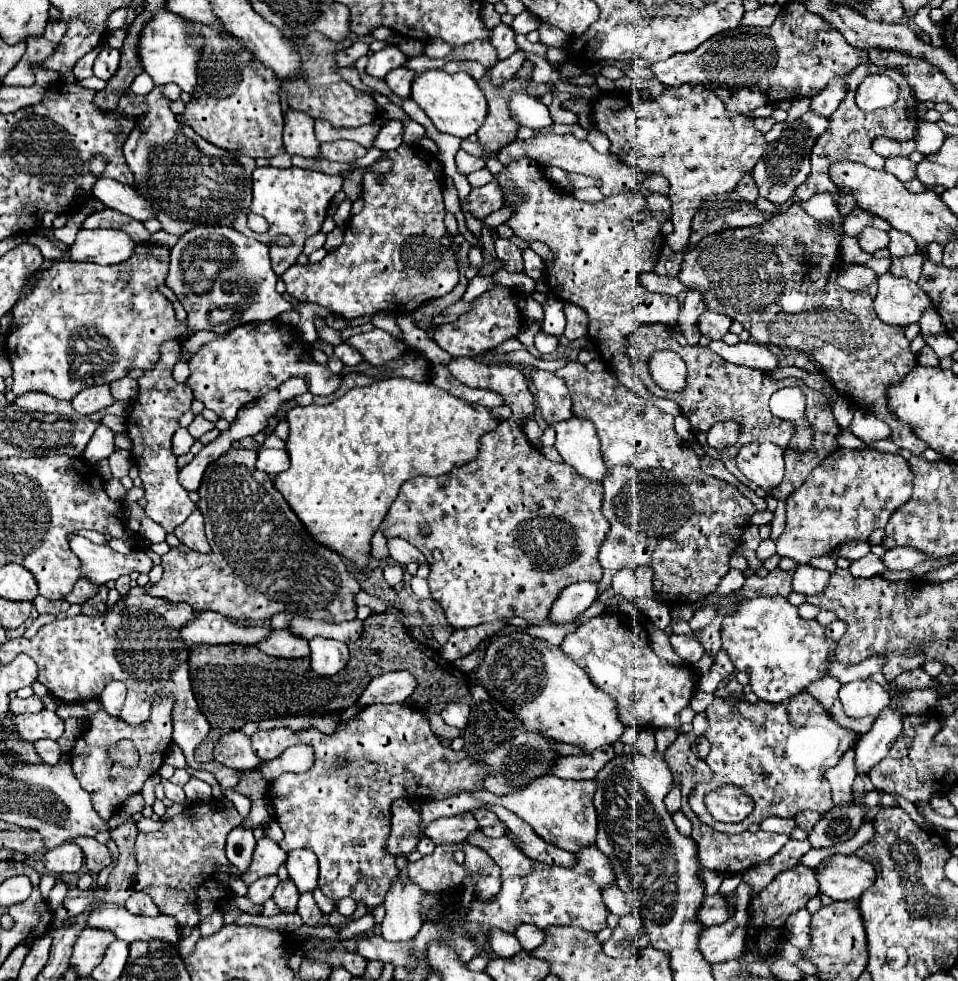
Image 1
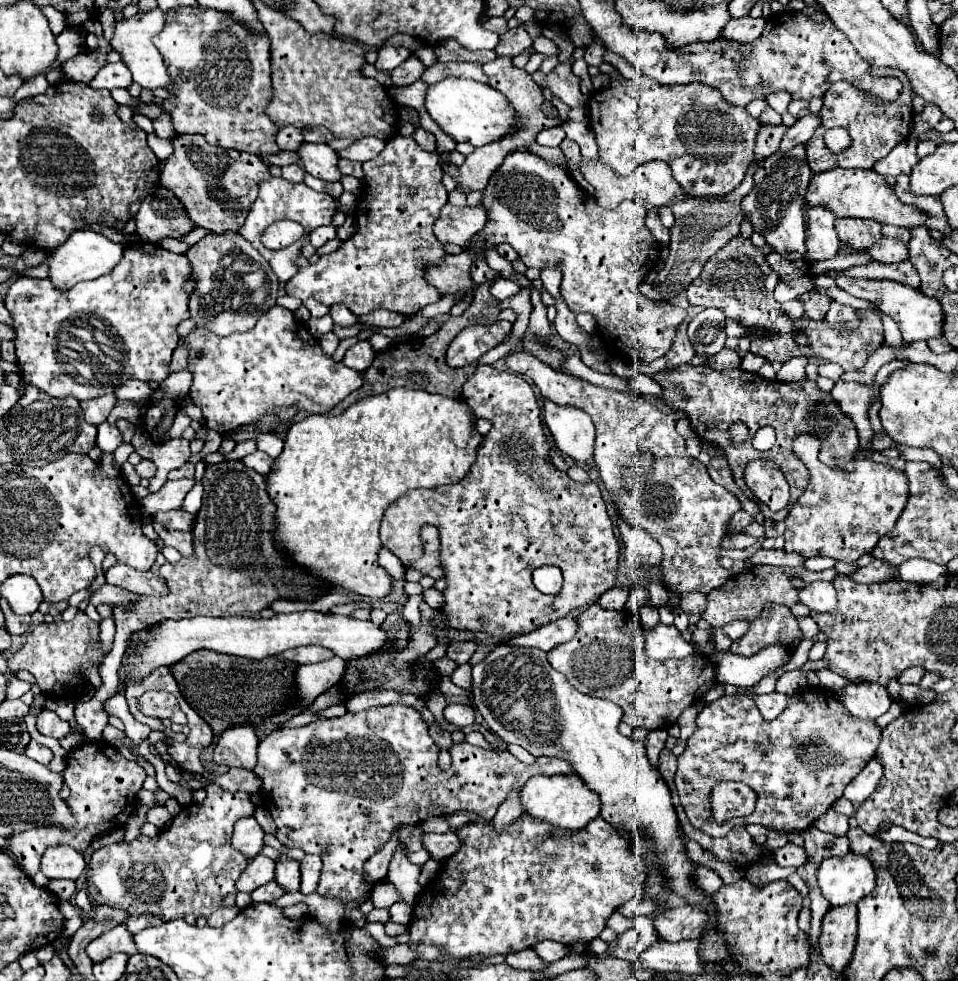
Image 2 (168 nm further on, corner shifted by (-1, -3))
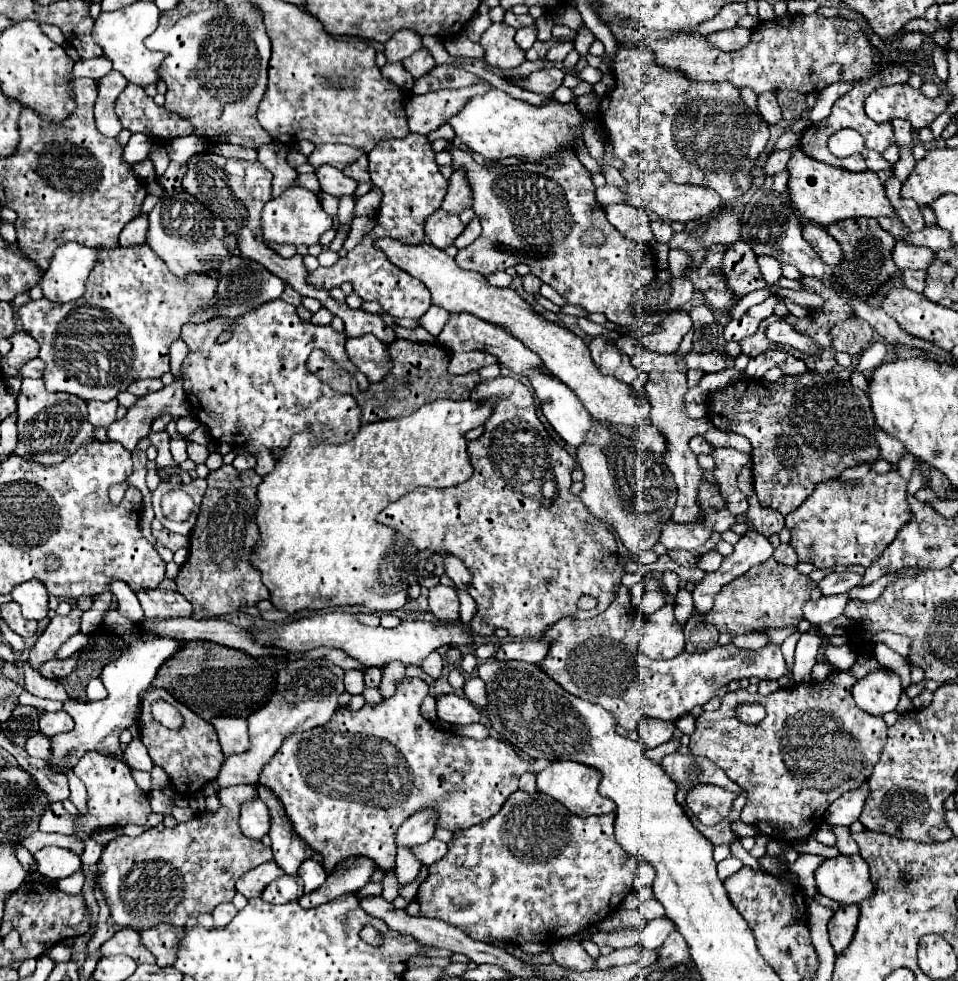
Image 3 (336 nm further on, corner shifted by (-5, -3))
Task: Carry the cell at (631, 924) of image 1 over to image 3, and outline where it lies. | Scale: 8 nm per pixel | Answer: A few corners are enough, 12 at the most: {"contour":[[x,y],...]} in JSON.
{"contour":[[669,918],[647,922],[641,930],[645,950],[657,950],[673,930]]}

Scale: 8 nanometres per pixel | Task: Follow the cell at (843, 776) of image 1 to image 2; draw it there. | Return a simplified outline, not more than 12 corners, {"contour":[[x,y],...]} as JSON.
{"contour":[[827,810],[815,826],[833,836],[845,836],[849,818]]}

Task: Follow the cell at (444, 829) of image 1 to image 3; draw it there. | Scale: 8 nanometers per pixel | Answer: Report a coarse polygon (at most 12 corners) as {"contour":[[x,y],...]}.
{"contour":[[431,838],[415,846],[415,854],[425,866],[445,858],[449,846]]}

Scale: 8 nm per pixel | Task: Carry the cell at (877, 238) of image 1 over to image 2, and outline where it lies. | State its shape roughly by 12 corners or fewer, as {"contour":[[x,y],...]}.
{"contour":[[881,238],[869,256],[883,264],[909,260],[907,244]]}

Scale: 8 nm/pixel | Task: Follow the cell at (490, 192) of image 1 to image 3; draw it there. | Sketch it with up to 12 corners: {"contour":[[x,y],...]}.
{"contour":[[437,210],[425,222],[425,234],[447,248],[465,230],[459,216]]}

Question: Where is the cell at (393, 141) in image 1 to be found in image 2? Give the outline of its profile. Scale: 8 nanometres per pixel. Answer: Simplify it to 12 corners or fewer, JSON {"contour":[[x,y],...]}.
{"contour":[[355,140],[337,156],[353,162],[367,162],[383,148],[383,140]]}

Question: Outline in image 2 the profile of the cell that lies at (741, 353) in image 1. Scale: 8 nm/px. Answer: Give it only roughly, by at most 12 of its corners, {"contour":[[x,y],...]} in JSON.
{"contour":[[723,348],[709,356],[705,366],[713,370],[739,368],[737,350]]}

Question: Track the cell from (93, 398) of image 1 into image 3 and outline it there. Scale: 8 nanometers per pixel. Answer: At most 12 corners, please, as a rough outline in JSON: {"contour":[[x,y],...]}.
{"contour":[[117,400],[87,402],[89,422],[109,426],[115,420]]}

